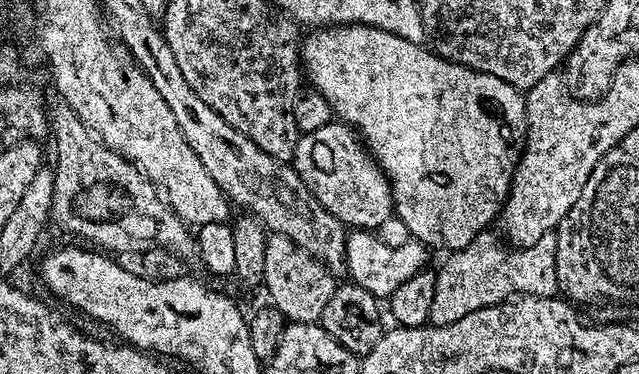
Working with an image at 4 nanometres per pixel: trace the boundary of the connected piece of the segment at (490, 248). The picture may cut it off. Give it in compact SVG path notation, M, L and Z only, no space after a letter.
M485 231L478 234L471 245L449 252L445 256L448 258L445 259L444 266L435 270L434 304L430 307L430 322L433 326L452 324L472 311L515 298L519 294L536 294L547 299L557 296L555 232L546 234L538 243L525 249L509 247L499 236L497 237L492 231Z

